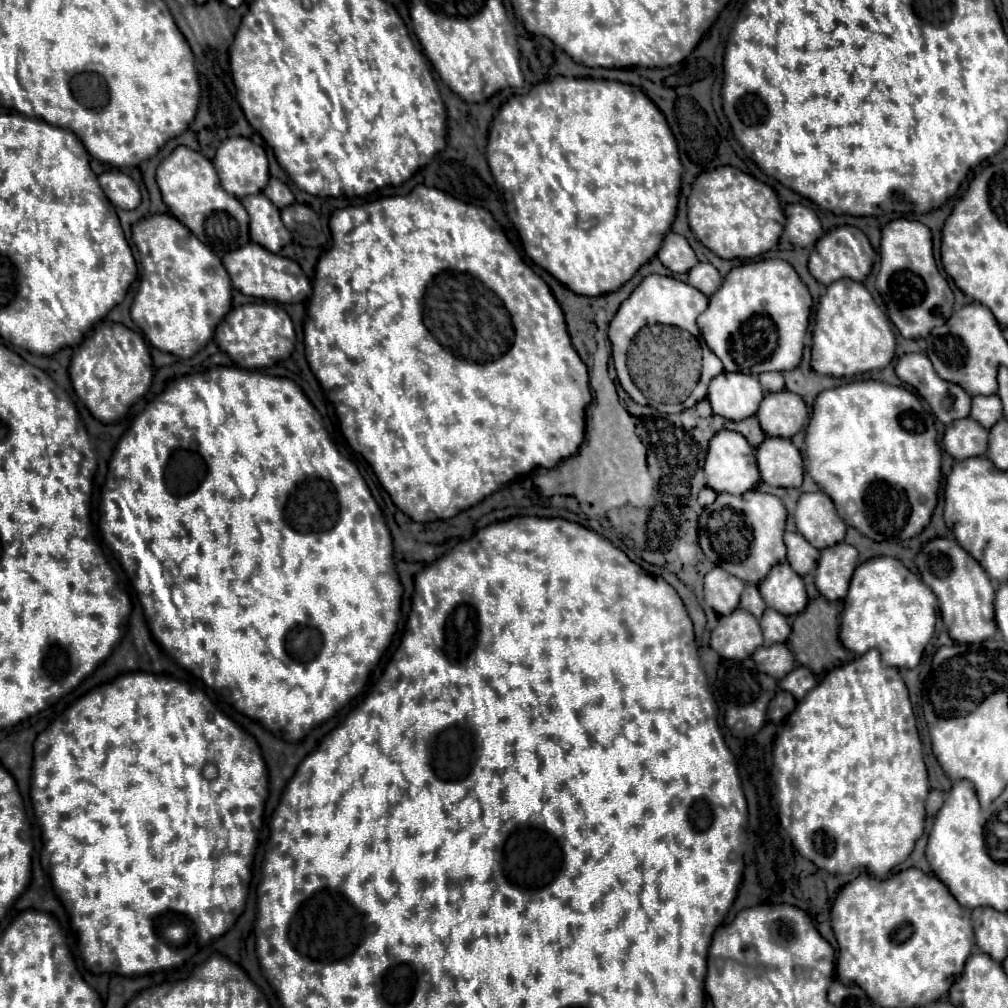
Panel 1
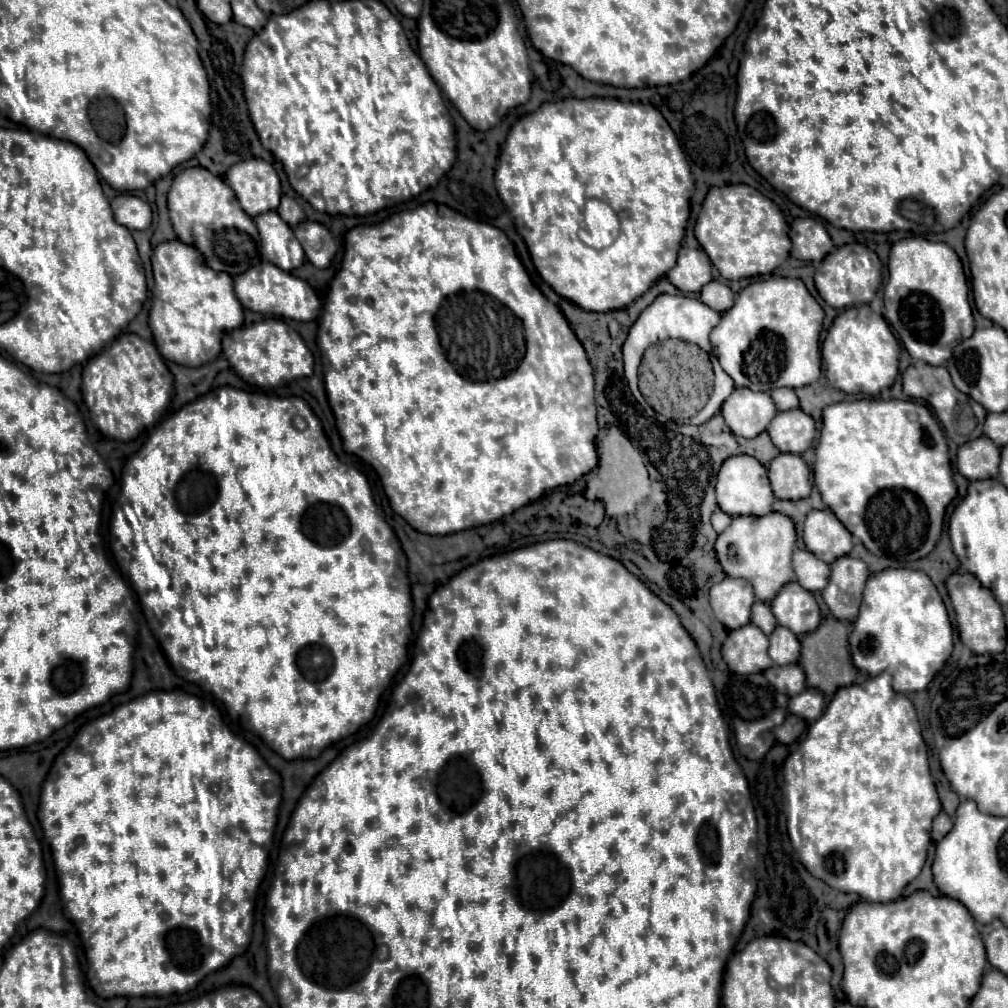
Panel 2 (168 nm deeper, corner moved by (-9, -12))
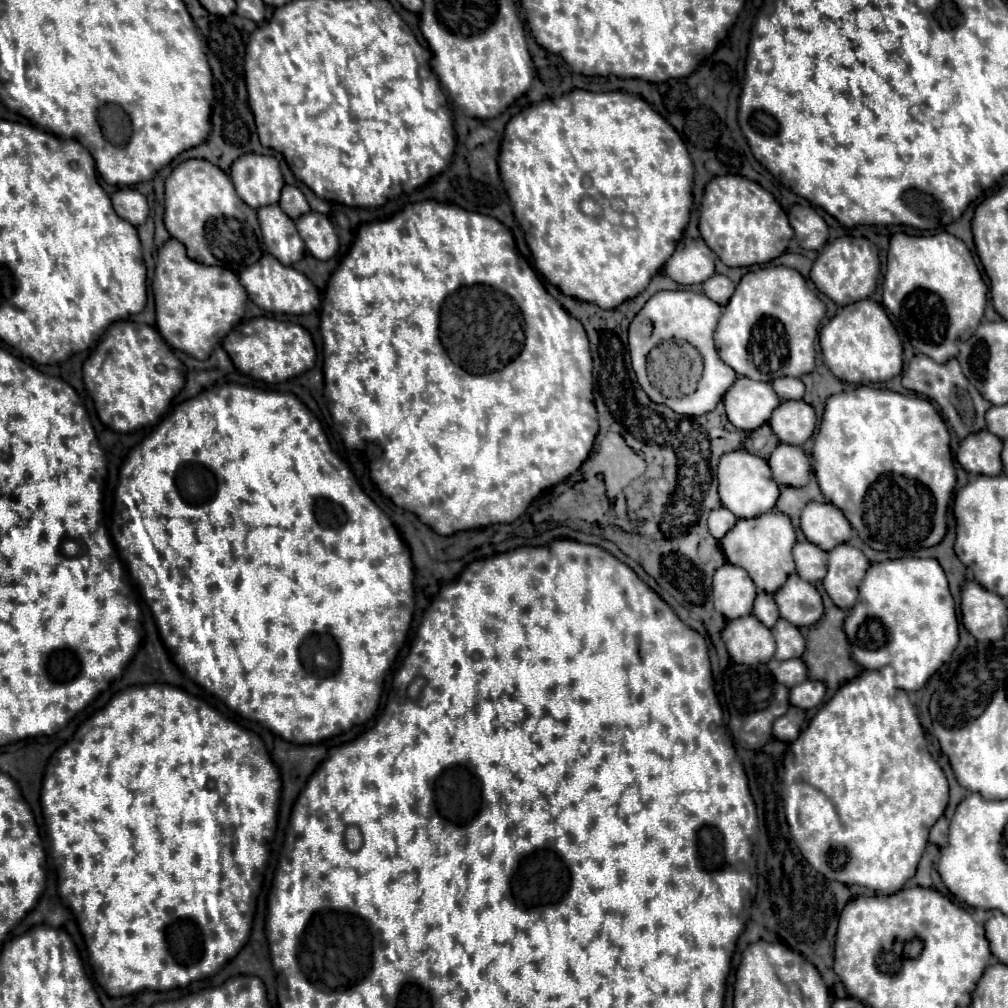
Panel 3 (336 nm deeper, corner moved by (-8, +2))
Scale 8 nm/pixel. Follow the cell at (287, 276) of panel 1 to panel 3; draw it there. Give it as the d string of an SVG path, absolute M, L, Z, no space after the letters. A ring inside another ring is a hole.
M264 254L256 264L248 266L244 272L240 272L240 284L244 284L248 298L260 306L262 310L274 312L274 314L308 314L320 306L320 294L316 286L298 270L280 264L274 256Z

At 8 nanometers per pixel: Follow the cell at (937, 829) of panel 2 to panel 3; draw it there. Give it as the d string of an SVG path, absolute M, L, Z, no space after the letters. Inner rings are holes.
M940 818L934 828L930 830L930 842L944 848L948 844L948 820L946 818Z

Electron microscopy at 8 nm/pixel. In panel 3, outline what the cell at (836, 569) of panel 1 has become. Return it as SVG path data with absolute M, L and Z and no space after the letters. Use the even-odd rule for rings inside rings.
M840 544L830 552L828 574L822 582L824 590L838 608L850 610L856 604L858 588L868 568L868 558L850 544Z

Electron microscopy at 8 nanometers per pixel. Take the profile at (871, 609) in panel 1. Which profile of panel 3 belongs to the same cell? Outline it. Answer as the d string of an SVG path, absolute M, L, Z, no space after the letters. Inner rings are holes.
M898 558L898 560L886 560L886 562L878 562L878 564L872 564L860 584L860 596L858 596L858 602L856 606L852 608L850 616L846 618L846 636L852 644L852 658L866 670L876 670L876 668L882 668L882 666L892 666L896 670L896 686L904 692L916 692L920 690L936 672L942 664L946 664L950 658L952 658L952 652L954 648L958 646L958 618L956 618L956 606L954 606L954 598L950 594L950 588L948 588L948 580L946 580L946 574L942 570L942 566L938 564L938 560L934 558Z

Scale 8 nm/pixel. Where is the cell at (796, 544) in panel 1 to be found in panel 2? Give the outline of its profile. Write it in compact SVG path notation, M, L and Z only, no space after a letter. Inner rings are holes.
M795 550L793 552L793 568L797 574L797 582L809 590L823 590L829 582L829 564L821 562L809 550Z

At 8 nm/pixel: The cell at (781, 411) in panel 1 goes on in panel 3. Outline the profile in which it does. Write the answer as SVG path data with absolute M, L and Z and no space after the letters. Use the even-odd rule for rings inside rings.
M804 400L782 402L770 418L770 428L780 442L802 446L814 432L816 414L810 404Z

